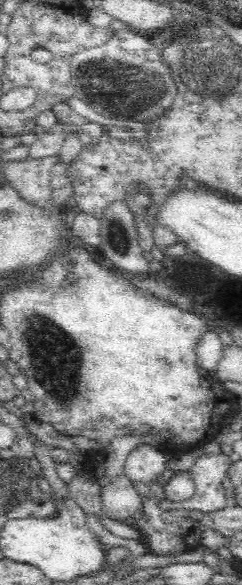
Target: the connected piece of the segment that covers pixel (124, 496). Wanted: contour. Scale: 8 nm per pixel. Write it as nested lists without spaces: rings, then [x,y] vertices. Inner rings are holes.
[[[125,473],[118,475],[111,483],[102,481],[100,489],[105,515],[121,523],[142,517],[143,498]]]

